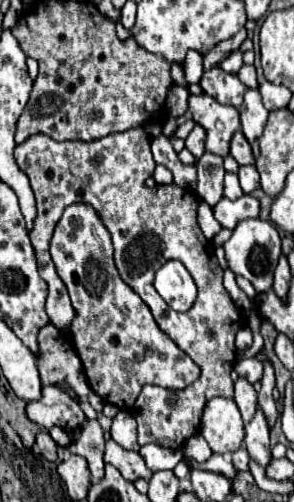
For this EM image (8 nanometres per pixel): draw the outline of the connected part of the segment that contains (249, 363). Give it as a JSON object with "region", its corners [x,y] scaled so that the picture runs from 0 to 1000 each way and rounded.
{"region":[[[816,713],[803,721],[796,737],[816,753],[837,753],[850,765],[864,765],[891,753],[891,721],[871,713]]]}

